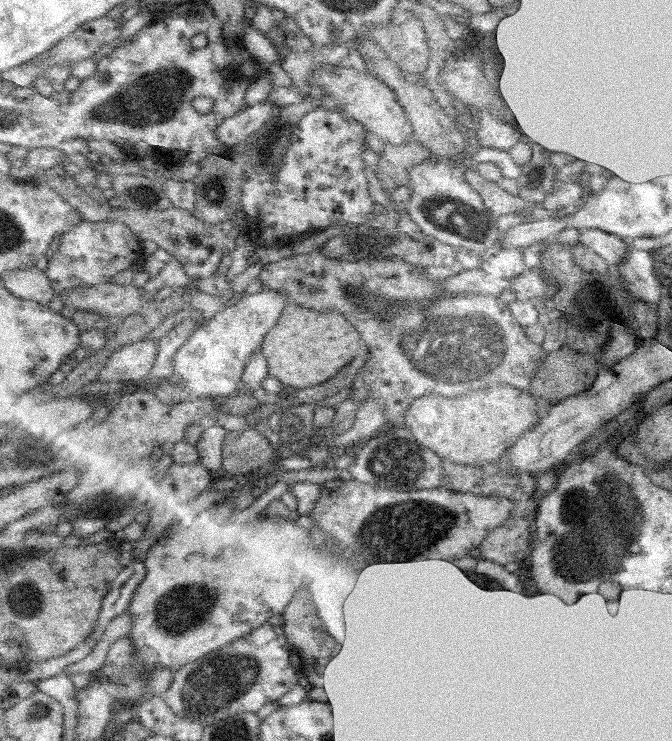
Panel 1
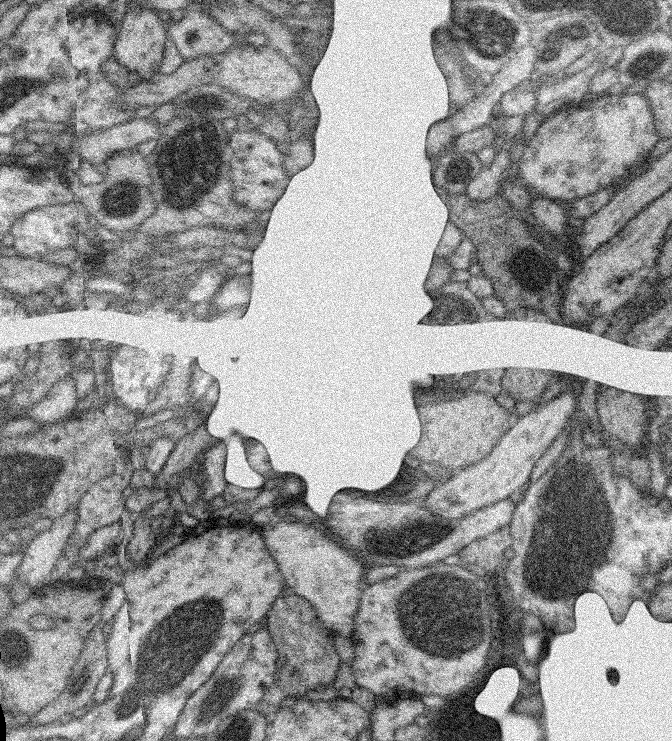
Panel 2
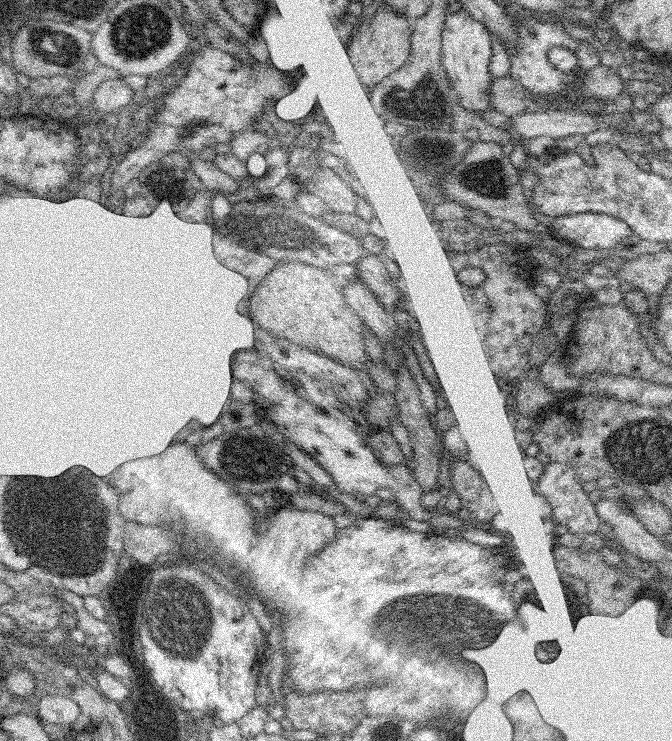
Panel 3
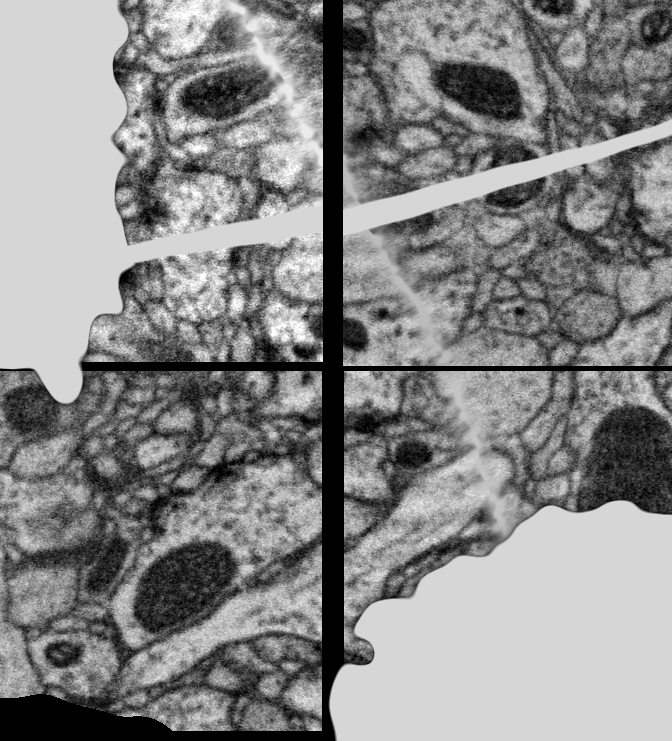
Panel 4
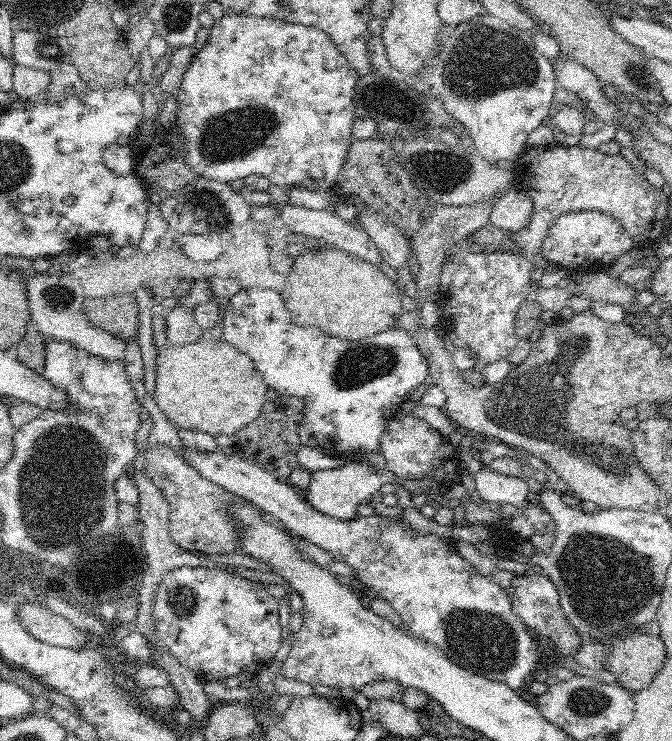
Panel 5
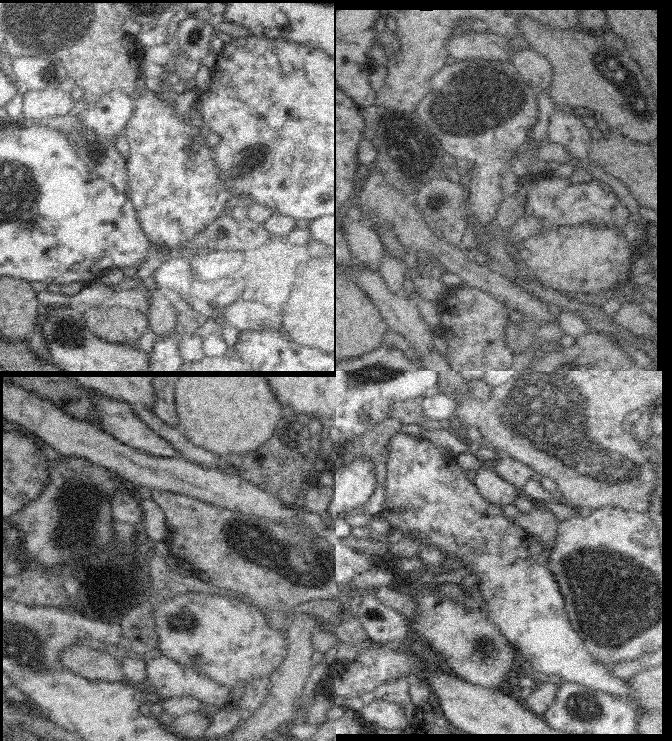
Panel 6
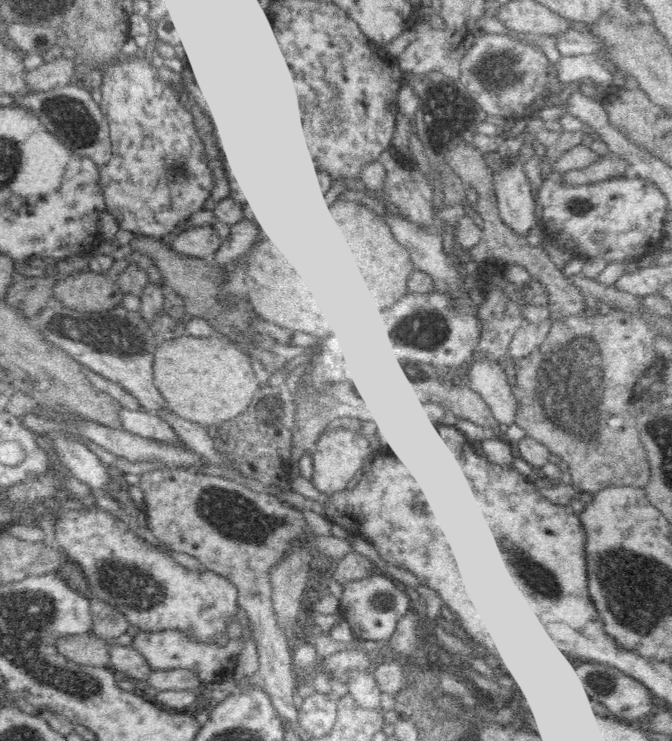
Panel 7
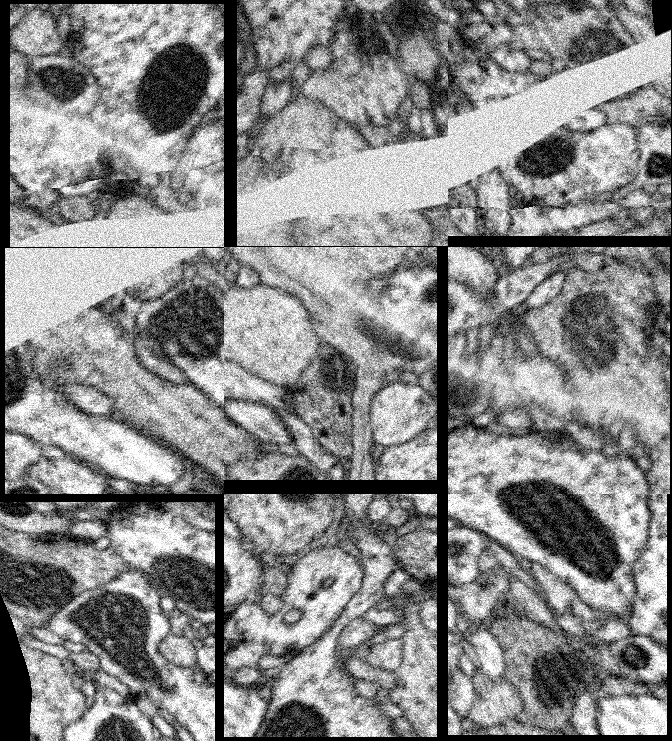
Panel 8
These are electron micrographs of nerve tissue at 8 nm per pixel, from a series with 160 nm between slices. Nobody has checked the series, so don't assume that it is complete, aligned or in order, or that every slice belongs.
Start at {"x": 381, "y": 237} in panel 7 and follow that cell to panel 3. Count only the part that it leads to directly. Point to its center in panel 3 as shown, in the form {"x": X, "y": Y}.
{"x": 303, "y": 304}

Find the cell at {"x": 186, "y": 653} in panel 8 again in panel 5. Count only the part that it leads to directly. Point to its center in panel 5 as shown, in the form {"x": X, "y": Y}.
{"x": 50, "y": 628}

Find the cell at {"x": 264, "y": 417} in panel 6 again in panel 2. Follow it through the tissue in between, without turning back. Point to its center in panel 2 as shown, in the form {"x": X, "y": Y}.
{"x": 455, "y": 435}

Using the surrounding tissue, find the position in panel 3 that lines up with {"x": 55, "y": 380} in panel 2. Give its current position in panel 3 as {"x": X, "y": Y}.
{"x": 600, "y": 354}

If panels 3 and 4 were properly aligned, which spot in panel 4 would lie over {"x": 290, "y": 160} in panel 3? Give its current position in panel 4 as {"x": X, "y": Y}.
{"x": 385, "y": 106}

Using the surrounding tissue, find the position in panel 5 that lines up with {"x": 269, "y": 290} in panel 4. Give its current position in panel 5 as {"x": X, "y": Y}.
{"x": 405, "y": 340}

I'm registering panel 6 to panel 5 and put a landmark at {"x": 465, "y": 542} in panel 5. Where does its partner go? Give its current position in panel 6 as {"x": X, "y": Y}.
{"x": 465, "y": 554}

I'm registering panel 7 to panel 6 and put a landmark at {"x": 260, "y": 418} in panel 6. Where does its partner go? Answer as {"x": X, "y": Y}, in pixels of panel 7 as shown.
{"x": 235, "y": 397}

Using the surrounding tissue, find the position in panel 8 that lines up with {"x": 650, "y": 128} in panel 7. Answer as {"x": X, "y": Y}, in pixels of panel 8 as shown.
{"x": 599, "y": 50}

